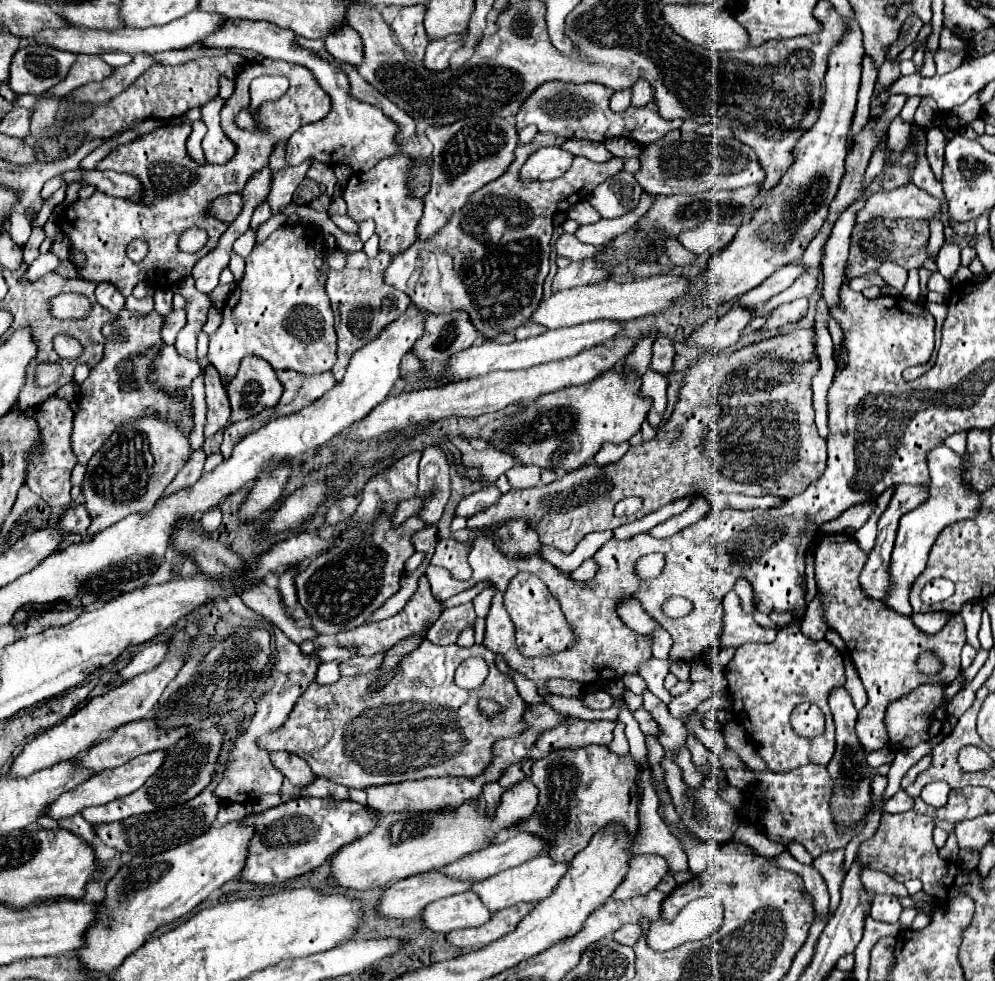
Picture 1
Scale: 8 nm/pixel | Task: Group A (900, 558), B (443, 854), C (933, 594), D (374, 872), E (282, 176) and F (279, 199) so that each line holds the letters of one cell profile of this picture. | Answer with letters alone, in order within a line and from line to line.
A
B D
C
E F

